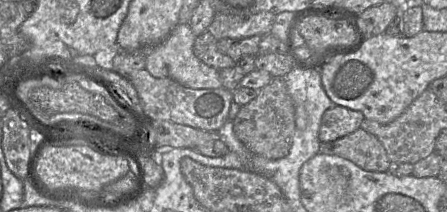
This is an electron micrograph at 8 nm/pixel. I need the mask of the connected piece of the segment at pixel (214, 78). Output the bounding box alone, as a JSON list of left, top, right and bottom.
[145,23,222,89]

